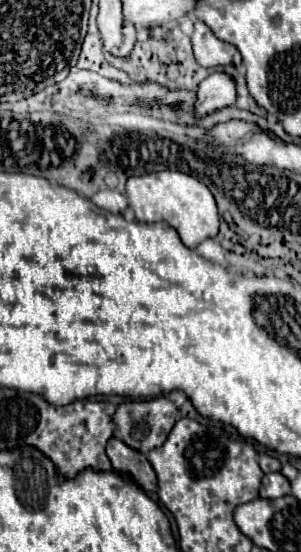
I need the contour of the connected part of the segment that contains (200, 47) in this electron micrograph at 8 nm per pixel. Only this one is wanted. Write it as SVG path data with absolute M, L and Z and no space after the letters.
M196 22L194 34L192 34L192 46L194 46L194 58L200 66L214 68L214 66L226 66L232 64L236 56L236 48L228 42L222 42L214 36L214 32L204 24Z

